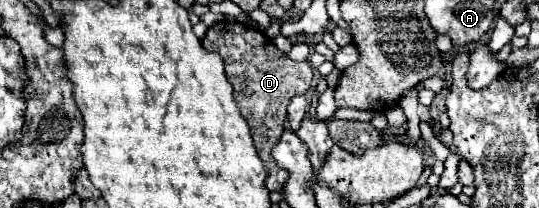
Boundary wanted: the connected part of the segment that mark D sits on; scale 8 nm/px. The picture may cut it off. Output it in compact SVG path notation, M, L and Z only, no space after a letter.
M216 22L208 28L206 36L202 38L202 46L210 52L216 52L224 60L224 72L228 82L234 88L234 100L242 112L242 116L252 126L254 146L264 160L270 176L266 180L268 190L282 192L282 184L288 180L288 172L282 172L278 164L274 164L272 148L278 144L278 136L282 136L286 128L286 106L290 98L296 94L306 94L312 88L314 72L308 62L294 62L288 54L280 52L272 38L262 34L252 26L244 26L240 22Z

